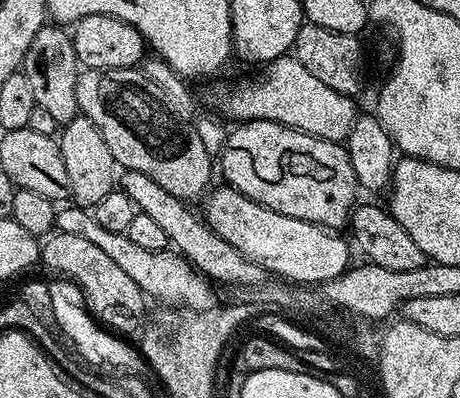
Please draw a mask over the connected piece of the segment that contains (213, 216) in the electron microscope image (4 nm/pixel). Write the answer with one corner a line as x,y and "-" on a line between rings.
228,186
214,187
204,197
203,219
219,238
227,238
243,258
259,262
270,277
282,276
282,281
297,284
324,285
326,280
341,276
350,267
349,248
336,231
320,228
318,224
303,222
299,218
287,218

